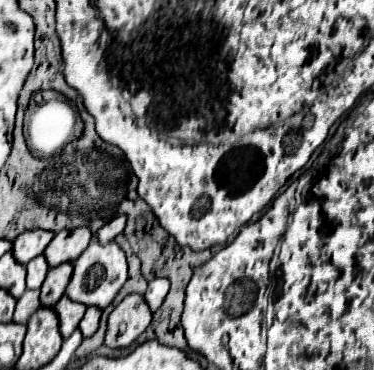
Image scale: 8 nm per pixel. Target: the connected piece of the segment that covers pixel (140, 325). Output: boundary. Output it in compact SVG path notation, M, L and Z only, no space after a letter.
M127 295L109 315L105 345L111 349L129 347L151 323L151 311L141 295Z

